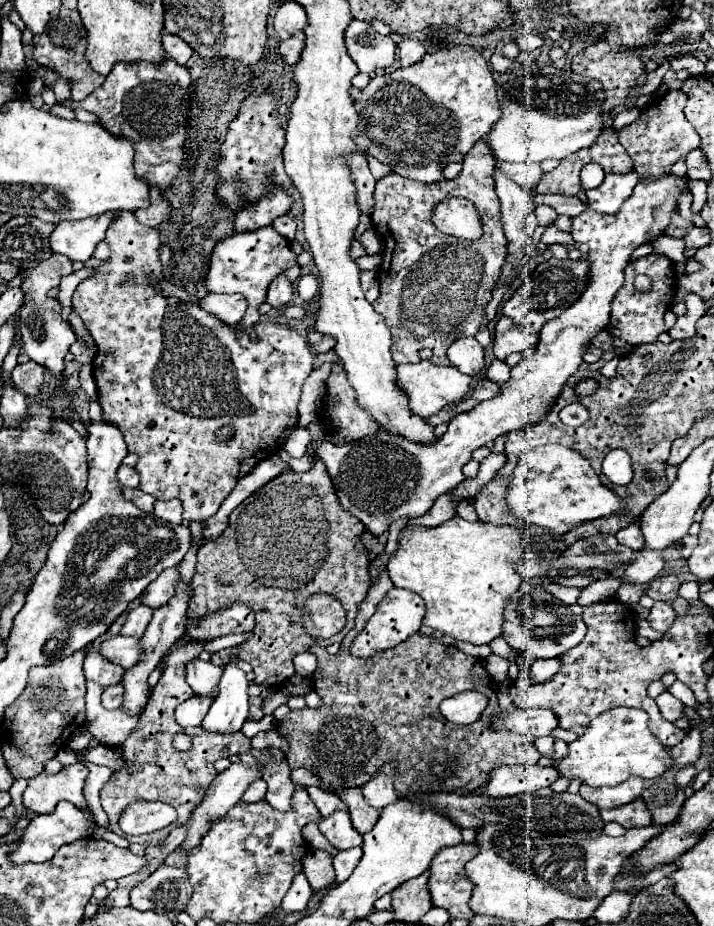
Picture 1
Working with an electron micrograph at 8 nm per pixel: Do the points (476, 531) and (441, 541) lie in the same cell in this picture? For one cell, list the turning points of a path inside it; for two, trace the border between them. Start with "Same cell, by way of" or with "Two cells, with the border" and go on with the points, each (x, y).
Same cell, by way of (460, 539)

